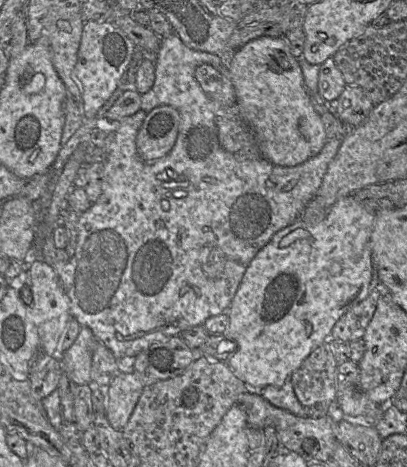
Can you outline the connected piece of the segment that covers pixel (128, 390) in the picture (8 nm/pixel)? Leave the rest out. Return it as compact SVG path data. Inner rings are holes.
M120 371L108 387L105 415L115 430L123 430L144 389L133 371Z

